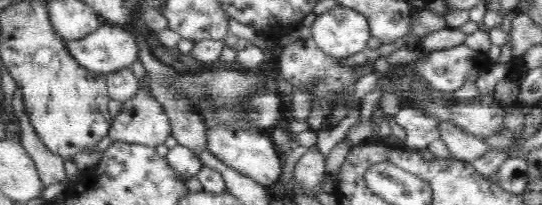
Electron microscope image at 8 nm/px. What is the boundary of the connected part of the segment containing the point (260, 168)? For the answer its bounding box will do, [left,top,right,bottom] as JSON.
[207,132,283,187]

